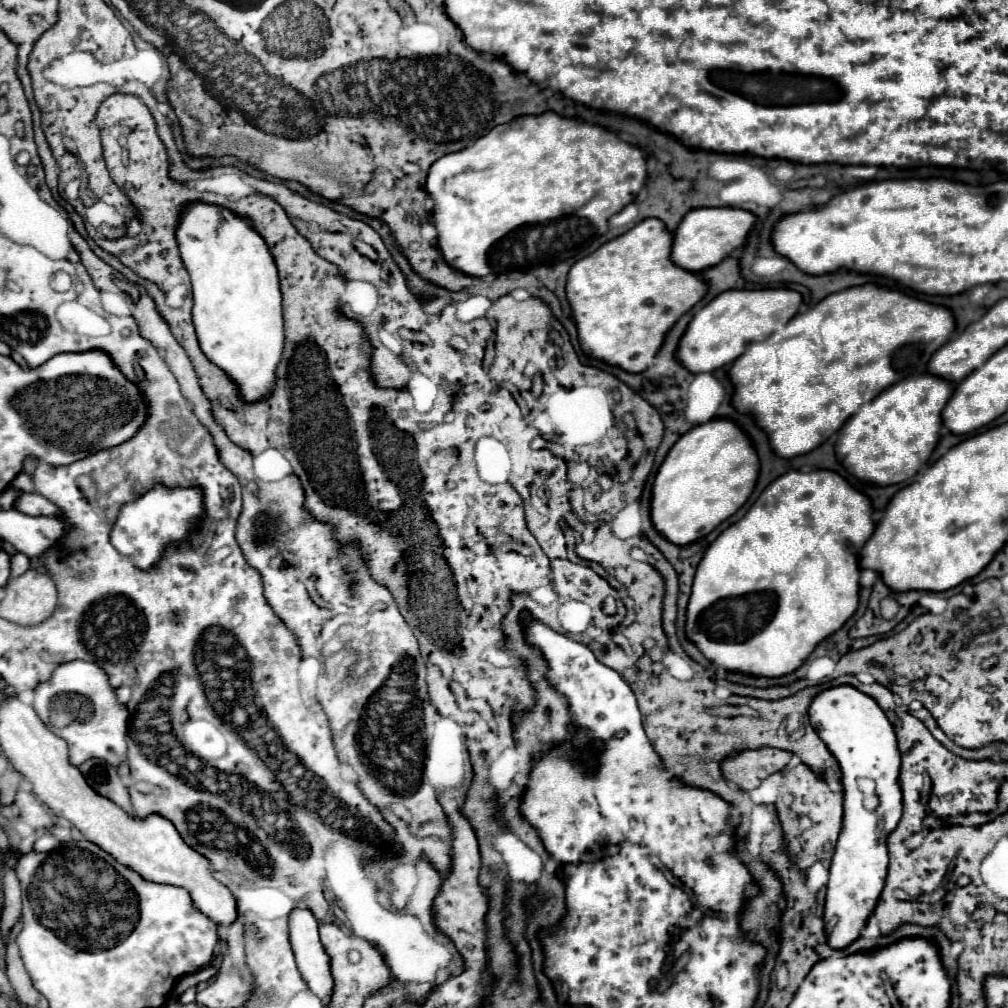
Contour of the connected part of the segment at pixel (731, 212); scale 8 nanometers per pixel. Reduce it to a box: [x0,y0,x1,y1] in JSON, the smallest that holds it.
[669,209,755,273]

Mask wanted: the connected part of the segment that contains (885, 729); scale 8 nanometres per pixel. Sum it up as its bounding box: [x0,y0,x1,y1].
[809,685,903,949]

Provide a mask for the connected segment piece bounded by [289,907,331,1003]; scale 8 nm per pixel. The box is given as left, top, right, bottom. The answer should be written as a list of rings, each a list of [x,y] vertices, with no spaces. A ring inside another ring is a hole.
[[[295,907],[289,919],[289,933],[295,961],[303,973],[303,979],[307,981],[309,989],[317,993],[323,1003],[327,1003],[331,997],[329,957],[323,953],[313,913],[309,909]]]

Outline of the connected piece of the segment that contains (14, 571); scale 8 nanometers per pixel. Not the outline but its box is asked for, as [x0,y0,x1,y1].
[9,553,31,577]

